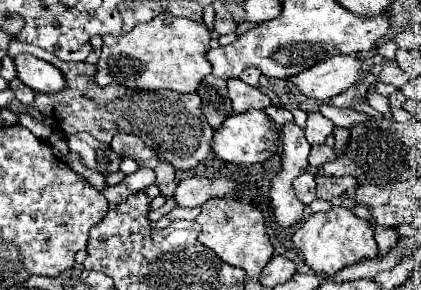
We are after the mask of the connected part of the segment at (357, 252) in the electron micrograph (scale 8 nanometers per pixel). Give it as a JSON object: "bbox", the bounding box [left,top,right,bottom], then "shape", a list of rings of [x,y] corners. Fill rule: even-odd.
{"bbox":[292,206,378,274],"shape":[[[332,206],[328,212],[310,214],[294,232],[292,242],[296,250],[304,254],[306,264],[320,274],[334,274],[340,268],[364,258],[378,256],[378,244],[374,240],[374,228],[368,220],[358,218],[350,208]]]}

